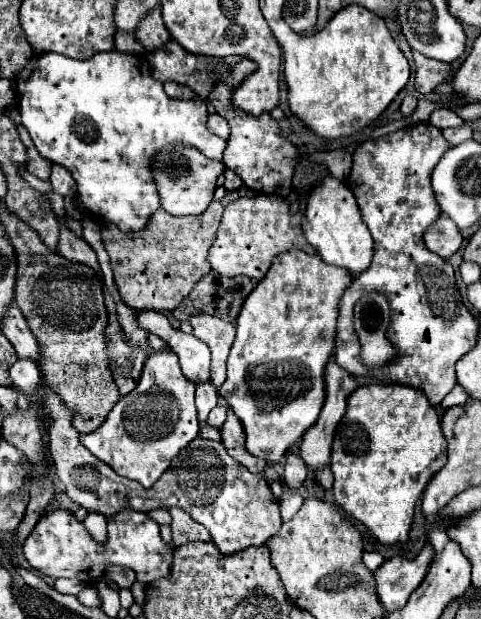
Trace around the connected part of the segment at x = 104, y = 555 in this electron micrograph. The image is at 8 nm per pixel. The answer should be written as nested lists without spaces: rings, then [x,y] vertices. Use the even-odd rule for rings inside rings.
[[[54,510],[44,514],[32,530],[32,536],[24,542],[24,558],[28,564],[50,576],[50,578],[76,578],[80,582],[100,580],[106,566],[120,564],[128,566],[138,574],[138,582],[146,584],[170,574],[174,548],[168,546],[160,536],[160,526],[148,518],[148,514],[138,514],[134,510],[116,512],[108,518],[108,538],[106,542],[96,542],[86,526],[70,510]]]

